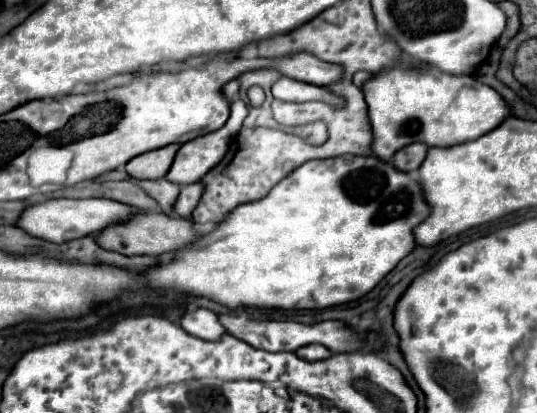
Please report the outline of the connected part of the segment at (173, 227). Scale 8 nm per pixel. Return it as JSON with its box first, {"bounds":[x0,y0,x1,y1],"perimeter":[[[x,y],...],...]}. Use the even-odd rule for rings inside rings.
{"bounds":[96,212,196,256],"perimeter":[[[152,212],[152,214],[132,214],[126,222],[114,222],[112,226],[100,230],[100,234],[96,236],[96,244],[102,246],[104,250],[112,250],[124,256],[136,254],[160,256],[164,252],[178,250],[180,246],[184,246],[184,242],[192,242],[192,238],[196,238],[192,222],[182,218],[170,218],[162,212]]]}

